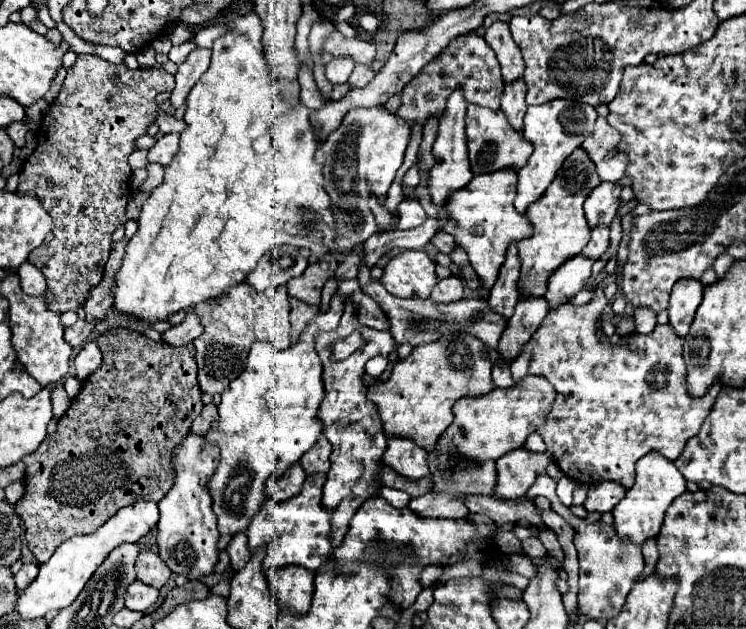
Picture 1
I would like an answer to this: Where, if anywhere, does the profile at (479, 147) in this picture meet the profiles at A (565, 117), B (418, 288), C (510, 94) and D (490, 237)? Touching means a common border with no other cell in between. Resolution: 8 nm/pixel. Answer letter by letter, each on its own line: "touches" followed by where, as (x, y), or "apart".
A: touches (531, 151)
B: apart
C: touches (508, 121)
D: touches (495, 171)

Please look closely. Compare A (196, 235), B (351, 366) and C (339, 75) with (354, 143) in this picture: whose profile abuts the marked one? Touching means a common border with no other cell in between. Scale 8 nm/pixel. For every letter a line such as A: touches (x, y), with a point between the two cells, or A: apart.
A: touches (329, 201)
B: apart
C: apart

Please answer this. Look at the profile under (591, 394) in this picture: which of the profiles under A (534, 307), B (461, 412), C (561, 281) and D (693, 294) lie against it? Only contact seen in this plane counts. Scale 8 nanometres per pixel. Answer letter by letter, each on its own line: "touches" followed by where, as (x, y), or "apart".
A: touches (531, 337)
B: touches (552, 387)
C: touches (559, 305)
D: touches (674, 330)

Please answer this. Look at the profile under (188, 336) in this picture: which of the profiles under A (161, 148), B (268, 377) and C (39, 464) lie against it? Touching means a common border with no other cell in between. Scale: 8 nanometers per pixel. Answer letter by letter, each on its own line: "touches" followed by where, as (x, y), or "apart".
A: apart
B: apart
C: touches (177, 346)

